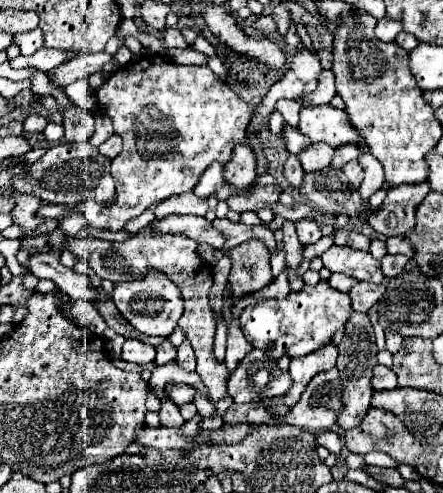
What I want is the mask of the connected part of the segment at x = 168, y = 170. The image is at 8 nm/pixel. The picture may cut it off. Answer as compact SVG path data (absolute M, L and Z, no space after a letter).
M149 55L117 69L95 91L97 103L105 115L111 117L115 133L123 139L123 151L111 161L111 175L117 189L117 203L109 209L99 209L95 227L105 231L121 231L125 223L139 217L147 207L171 195L193 191L203 171L213 163L227 163L239 139L243 139L247 123L251 121L251 107L229 85L219 81L209 67L177 65L165 55Z

